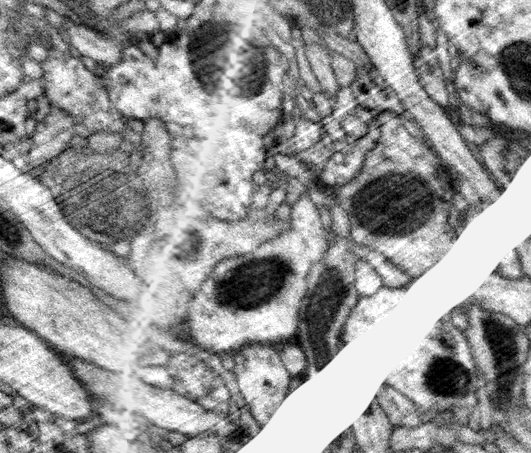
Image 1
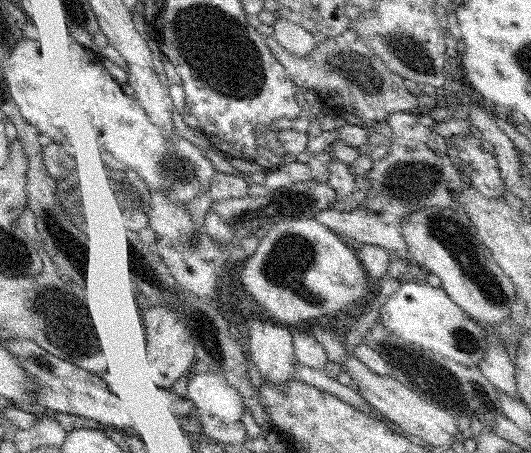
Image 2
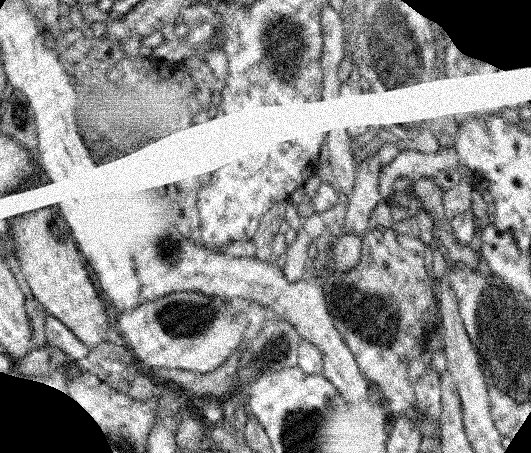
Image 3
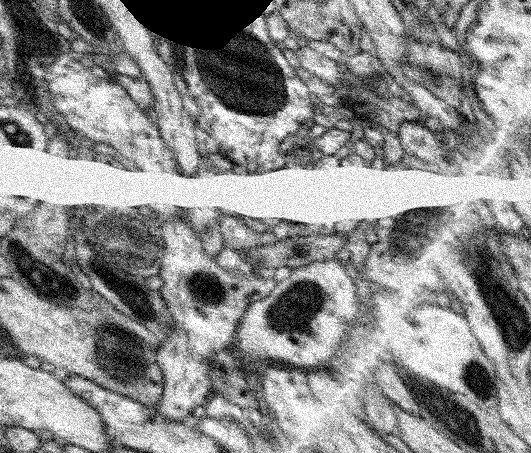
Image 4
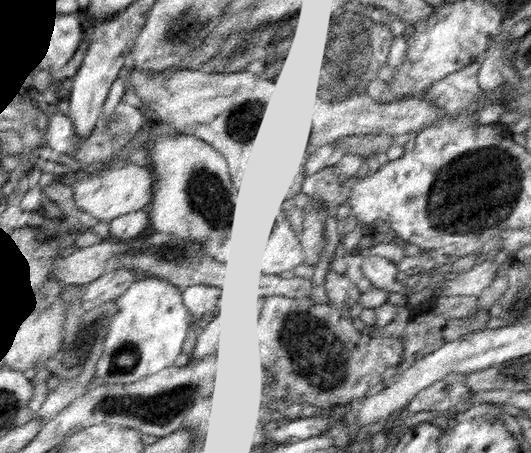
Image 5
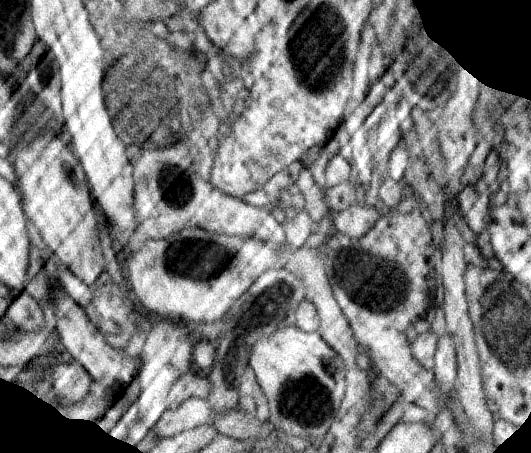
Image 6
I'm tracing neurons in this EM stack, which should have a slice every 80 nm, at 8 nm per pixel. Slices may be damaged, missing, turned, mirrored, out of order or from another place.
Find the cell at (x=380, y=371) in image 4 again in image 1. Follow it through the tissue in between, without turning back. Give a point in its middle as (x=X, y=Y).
(x=402, y=413)

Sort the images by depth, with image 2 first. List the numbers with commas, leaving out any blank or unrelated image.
2, 4, 5, 1, 6, 3

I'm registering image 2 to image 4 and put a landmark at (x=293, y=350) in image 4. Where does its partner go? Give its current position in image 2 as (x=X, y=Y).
(x=280, y=312)

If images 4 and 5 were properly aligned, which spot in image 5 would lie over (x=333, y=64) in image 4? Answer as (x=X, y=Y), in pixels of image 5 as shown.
(x=482, y=290)

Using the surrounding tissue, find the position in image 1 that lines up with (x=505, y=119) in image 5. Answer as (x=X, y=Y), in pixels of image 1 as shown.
(x=159, y=38)

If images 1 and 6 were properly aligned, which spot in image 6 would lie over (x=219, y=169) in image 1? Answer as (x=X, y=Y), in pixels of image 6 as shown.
(x=250, y=153)

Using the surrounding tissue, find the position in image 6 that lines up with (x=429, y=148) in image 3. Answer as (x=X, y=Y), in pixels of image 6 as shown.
(x=445, y=119)

